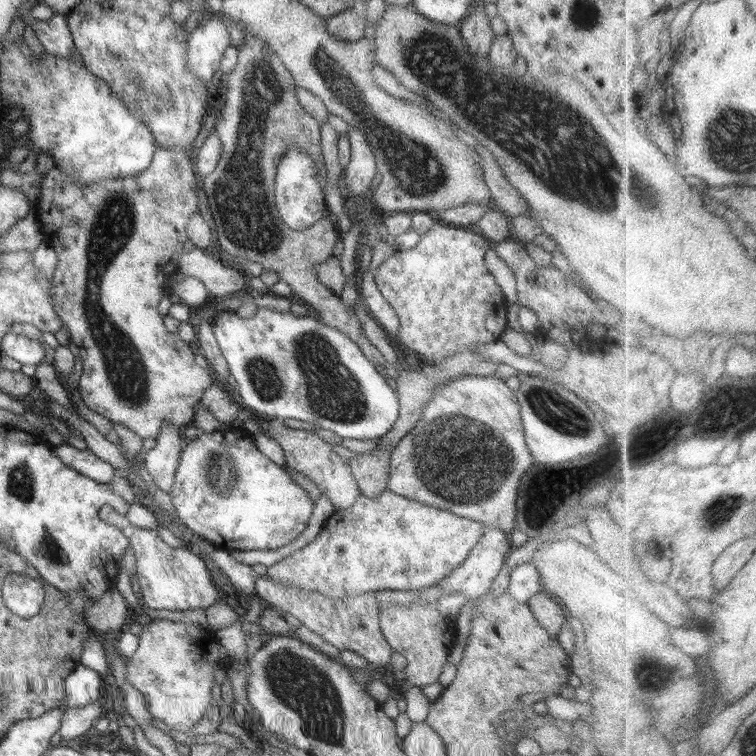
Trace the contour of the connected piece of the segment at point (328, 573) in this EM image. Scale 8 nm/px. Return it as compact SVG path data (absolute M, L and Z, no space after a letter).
M384 490L375 498L360 495L349 508L334 511L313 541L268 567L267 574L274 584L296 585L304 591L318 591L330 599L382 589L426 590L440 584L440 580L444 580L450 572L454 572L454 568L464 563L486 531L483 522L455 516L447 510L427 506Z

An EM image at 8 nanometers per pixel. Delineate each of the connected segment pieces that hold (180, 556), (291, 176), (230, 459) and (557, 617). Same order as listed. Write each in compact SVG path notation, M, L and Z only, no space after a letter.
M129 522L123 526L126 538L136 558L136 582L140 586L144 605L156 610L196 610L208 608L221 600L220 591L208 567L197 551L189 547L173 548L164 543L156 529L141 529Z
M290 148L289 152L281 158L275 173L275 188L273 192L274 206L292 230L304 230L312 226L318 219L322 219L327 206L324 200L325 188L318 182L316 176L318 168L314 165L308 154L302 148Z
M220 424L214 432L203 432L194 440L184 440L174 484L168 492L179 519L194 533L226 551L278 550L296 540L306 530L315 503L308 492L292 480L284 467L266 457L255 445L252 434L233 430L230 424Z
M546 592L538 593L528 600L529 609L540 624L549 632L549 636L557 638L562 626L567 623L566 609Z

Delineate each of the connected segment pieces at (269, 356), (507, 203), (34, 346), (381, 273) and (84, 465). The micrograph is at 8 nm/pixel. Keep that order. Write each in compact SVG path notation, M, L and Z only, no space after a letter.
M260 307L251 318L241 318L235 311L222 311L210 322L230 374L236 379L241 404L256 415L282 422L296 419L317 425L342 439L378 440L383 438L399 418L399 399L362 353L356 343L338 329L322 323L317 316L300 318L292 311L274 311Z
M475 146L484 164L483 178L492 196L492 204L507 216L525 214L530 216L528 202L520 196L520 192L512 186L503 175L502 169L493 154L484 146Z
M12 330L2 339L1 353L17 361L21 366L38 366L50 361L50 357L46 356L43 346L38 341L30 340Z
M436 220L426 234L421 234L420 242L414 248L398 250L387 257L374 272L374 280L399 318L400 337L390 338L392 343L424 356L428 363L439 364L443 358L467 351L476 343L500 339L508 324L506 312L509 303L484 262L486 251L491 246L492 242L479 235L473 227L456 227Z
M62 443L54 447L54 453L68 468L102 484L109 484L112 476L119 474L114 466L105 465L104 460L98 458L88 448L80 450Z

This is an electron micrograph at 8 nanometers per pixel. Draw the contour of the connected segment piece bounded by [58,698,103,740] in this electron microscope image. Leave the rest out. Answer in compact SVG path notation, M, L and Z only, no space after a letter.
M100 698L82 707L72 707L62 713L61 726L58 730L62 740L72 740L92 728L95 720L102 716Z

